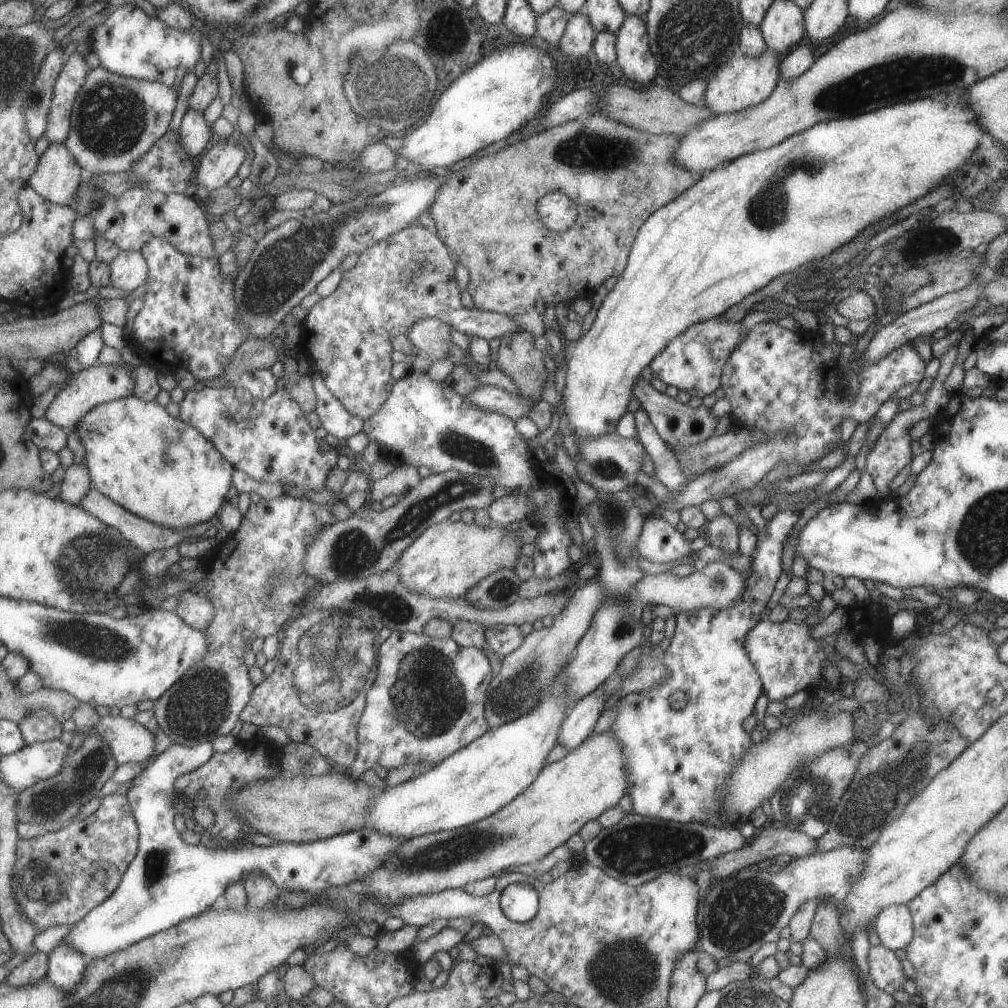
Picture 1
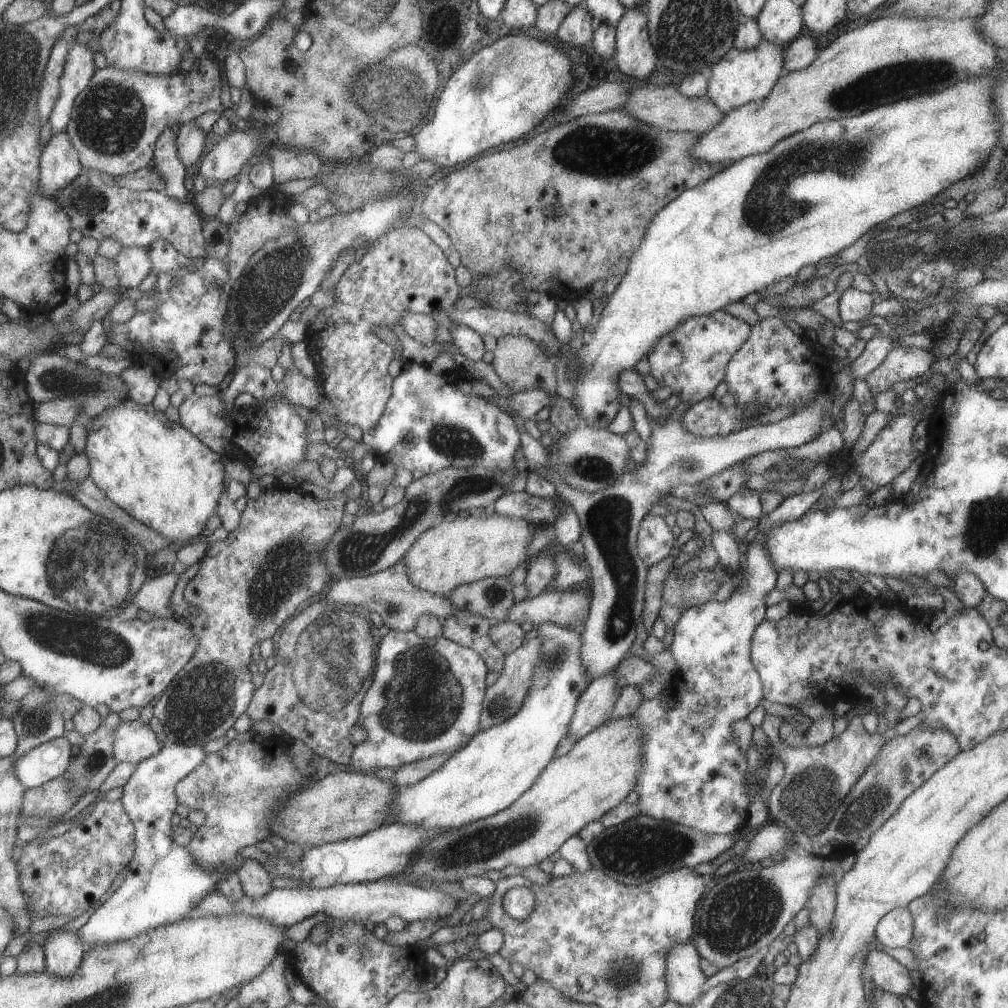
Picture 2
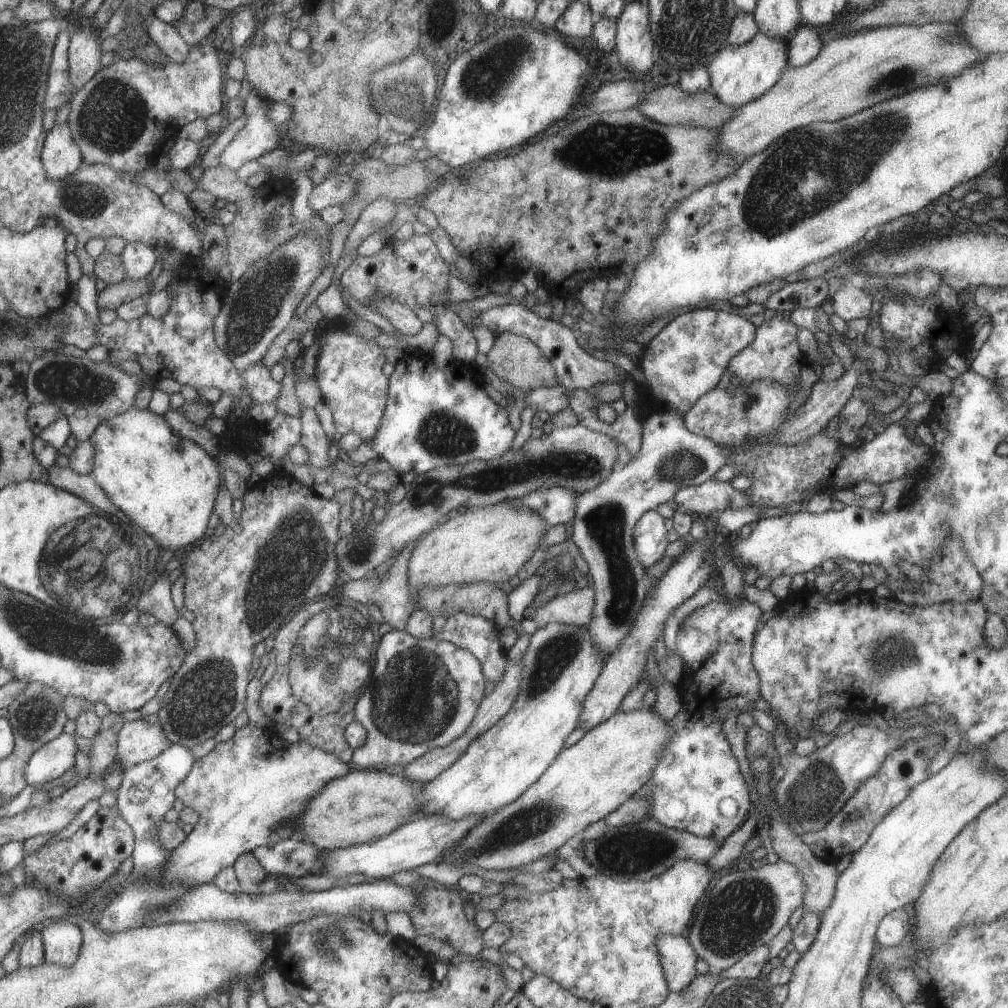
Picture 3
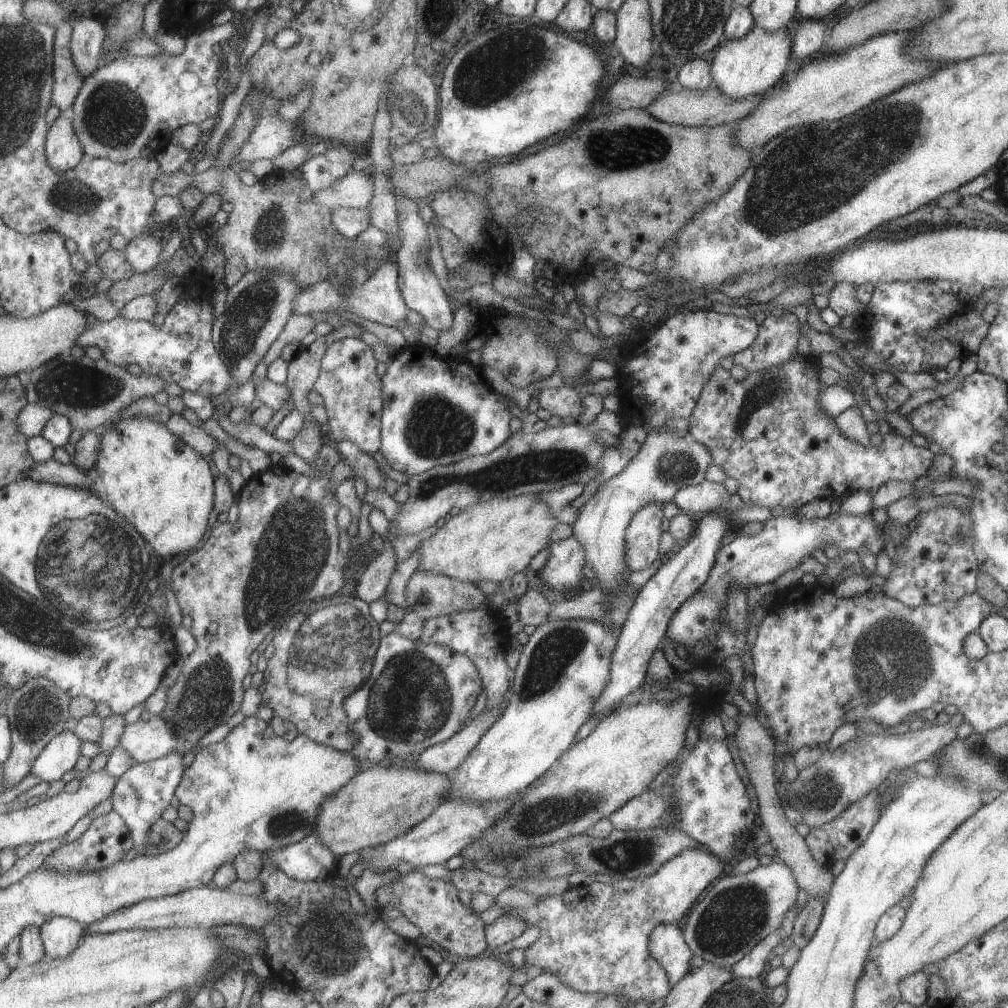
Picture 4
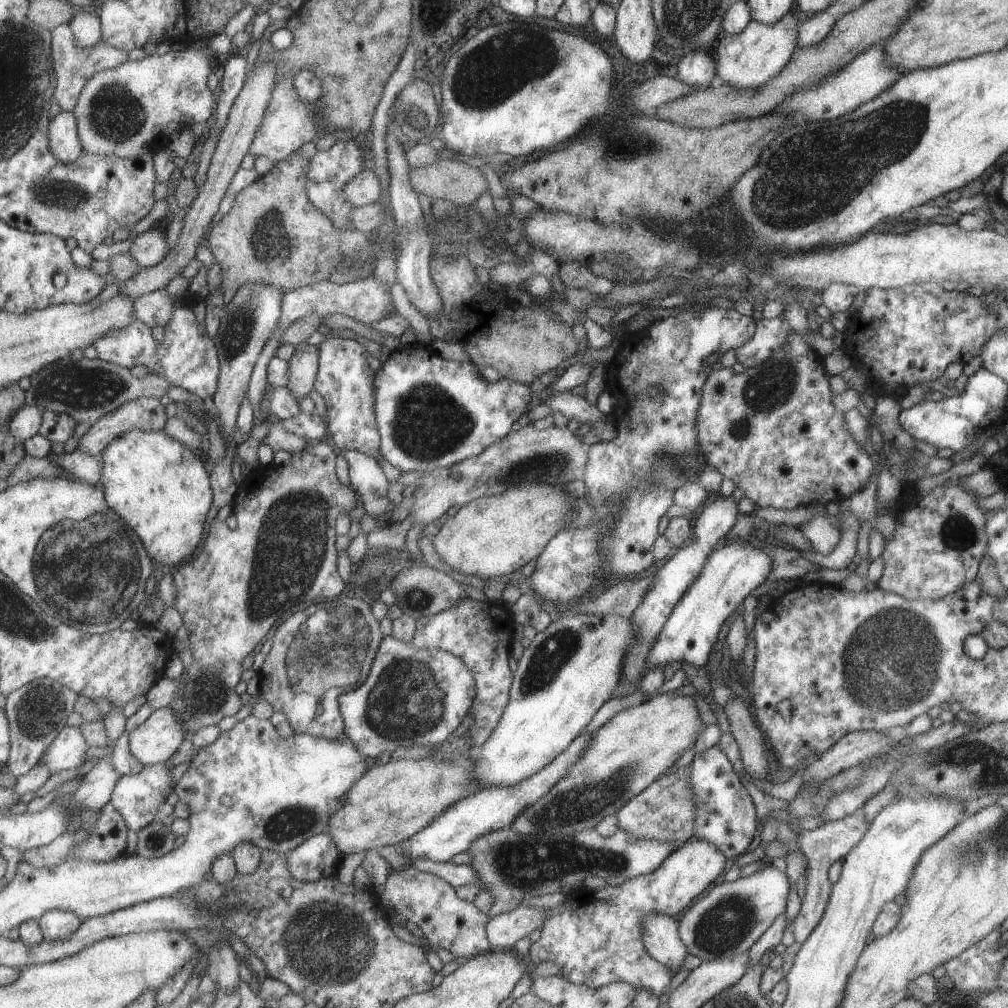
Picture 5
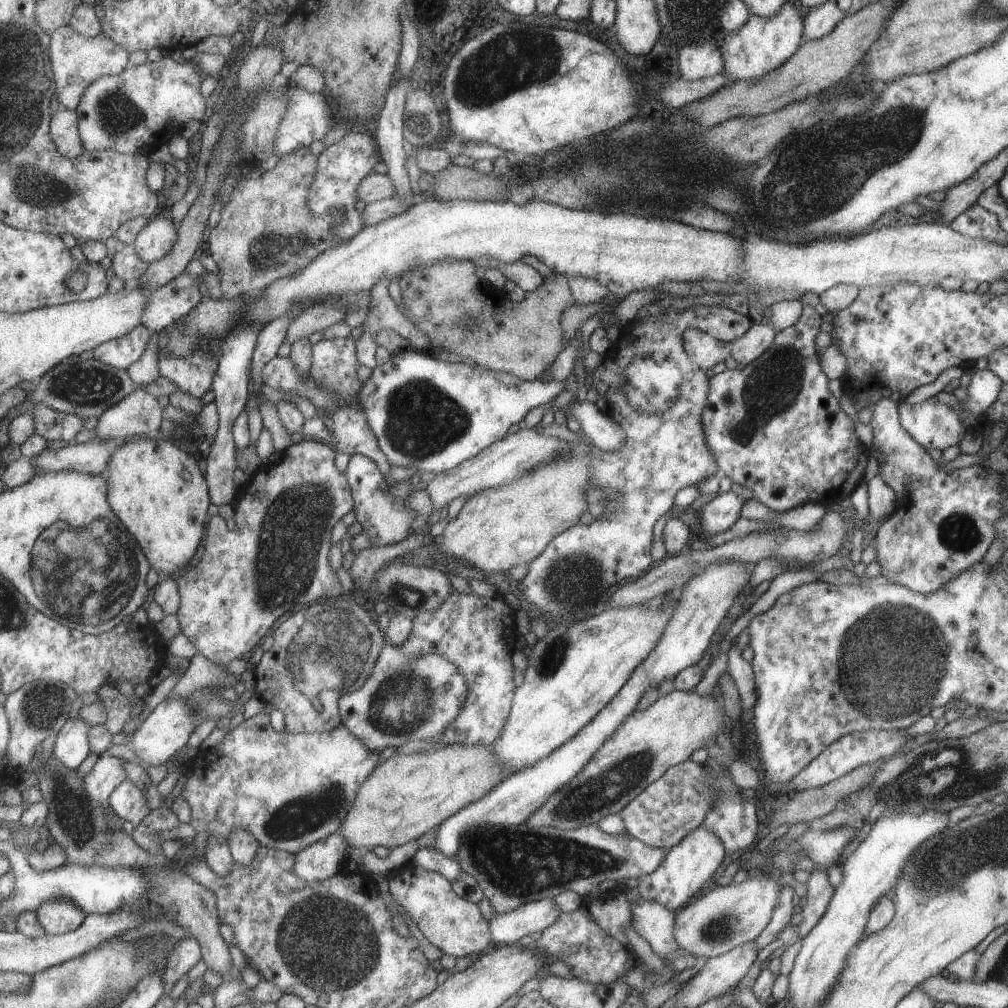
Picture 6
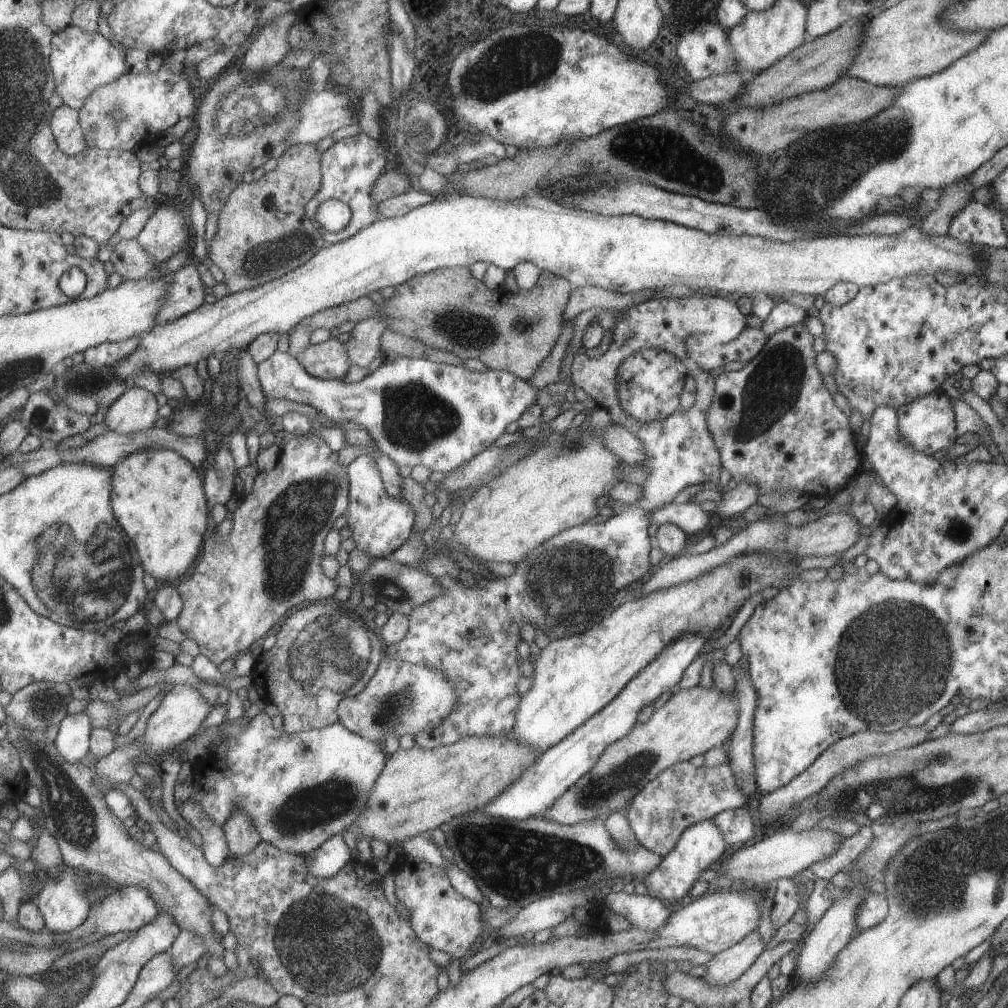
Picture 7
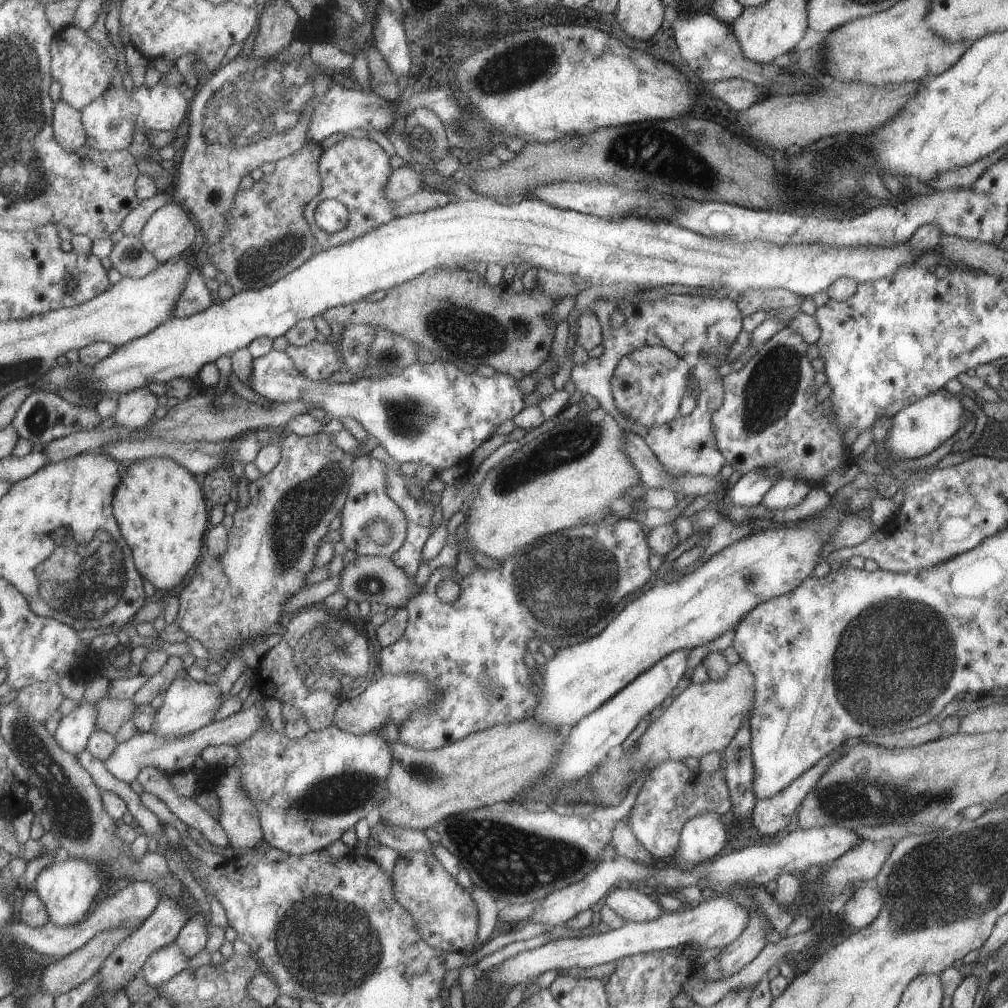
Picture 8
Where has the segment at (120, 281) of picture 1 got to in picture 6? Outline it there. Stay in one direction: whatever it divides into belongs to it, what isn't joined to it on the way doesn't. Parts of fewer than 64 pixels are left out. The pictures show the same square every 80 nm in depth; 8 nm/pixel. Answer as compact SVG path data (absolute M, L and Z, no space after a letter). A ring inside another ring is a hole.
M152 210L152 218L139 230L131 246L137 258L145 264L151 264L164 258L177 239L177 232L172 220L163 218L161 213Z

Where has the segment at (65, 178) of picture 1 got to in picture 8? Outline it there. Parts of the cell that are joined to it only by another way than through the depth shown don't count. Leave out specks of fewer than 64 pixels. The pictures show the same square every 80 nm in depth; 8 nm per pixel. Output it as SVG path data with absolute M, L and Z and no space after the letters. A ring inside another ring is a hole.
M63 100L53 104L53 134L56 142L68 153L75 153L86 144L80 119L80 112Z

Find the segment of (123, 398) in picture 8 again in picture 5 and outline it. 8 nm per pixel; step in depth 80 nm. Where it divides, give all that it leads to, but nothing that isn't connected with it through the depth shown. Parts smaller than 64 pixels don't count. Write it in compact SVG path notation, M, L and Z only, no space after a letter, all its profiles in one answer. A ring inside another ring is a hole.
M135 398L90 425L79 439L79 450L99 457L101 450L113 440L114 435L121 436L133 428L160 430L163 429L166 418L165 408L157 398Z

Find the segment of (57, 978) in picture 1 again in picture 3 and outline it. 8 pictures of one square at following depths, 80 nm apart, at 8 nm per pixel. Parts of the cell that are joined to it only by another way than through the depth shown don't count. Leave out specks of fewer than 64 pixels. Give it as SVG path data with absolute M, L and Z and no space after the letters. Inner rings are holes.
M53 920L40 931L40 936L45 962L59 966L75 963L82 944L82 933L77 925Z

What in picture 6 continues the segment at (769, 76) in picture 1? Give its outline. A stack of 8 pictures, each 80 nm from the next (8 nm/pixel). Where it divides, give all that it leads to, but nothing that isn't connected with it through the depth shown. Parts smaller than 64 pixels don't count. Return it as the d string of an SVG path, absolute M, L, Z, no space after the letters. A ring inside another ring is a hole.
M785 2L777 14L769 18L759 18L750 14L747 22L737 30L727 32L719 44L719 52L723 60L723 74L731 82L739 80L762 79L769 70L775 70L797 51L802 40L803 17L793 2Z

